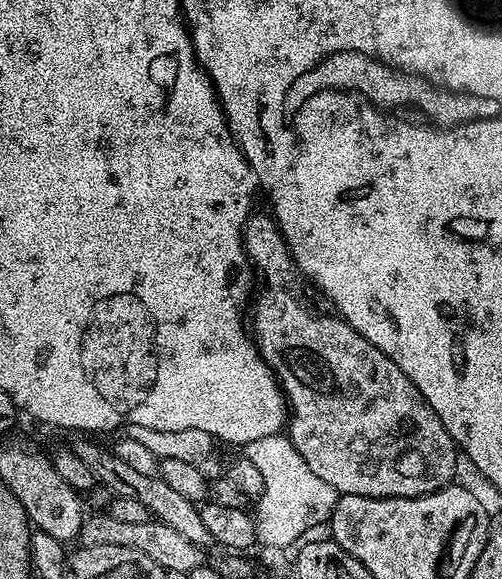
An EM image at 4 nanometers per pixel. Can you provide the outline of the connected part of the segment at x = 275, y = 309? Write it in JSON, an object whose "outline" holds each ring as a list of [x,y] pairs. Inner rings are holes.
{"outline":[[[266,212],[256,213],[249,215],[241,239],[255,273],[264,277],[268,287],[257,298],[255,295],[250,310],[250,330],[261,356],[268,362],[284,397],[288,399],[290,417],[286,423],[286,434],[294,448],[311,471],[332,485],[339,495],[417,498],[449,485],[455,479],[452,477],[456,474],[458,447],[450,432],[446,432],[442,420],[438,420],[418,388],[414,388],[406,372],[402,372],[390,356],[374,348],[370,340],[350,328],[343,318],[331,313],[315,314],[294,291],[284,287],[284,278],[294,274],[292,254],[275,219]]]}

